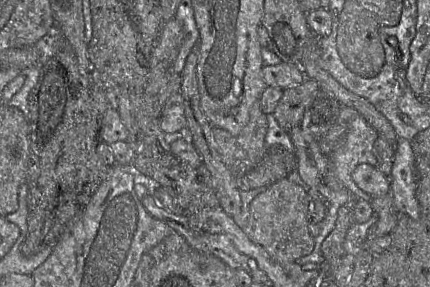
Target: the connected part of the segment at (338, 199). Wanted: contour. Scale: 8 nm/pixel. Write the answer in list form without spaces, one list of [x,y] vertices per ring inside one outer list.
[[[341,106],[336,122],[330,127],[320,141],[323,153],[327,156],[331,165],[329,175],[324,176],[324,183],[331,188],[331,202],[324,219],[317,224],[319,233],[314,237],[315,245],[313,251],[296,260],[299,265],[306,263],[320,264],[322,260],[321,245],[329,233],[333,230],[341,206],[353,202],[354,200],[365,200],[370,203],[372,197],[363,192],[354,182],[352,173],[354,168],[361,163],[375,166],[377,158],[373,152],[373,145],[379,133],[353,108]]]

